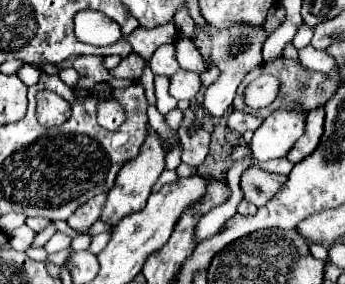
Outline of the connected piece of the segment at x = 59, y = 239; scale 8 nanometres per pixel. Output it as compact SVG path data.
M56 232L49 240L48 247L51 250L58 251L66 248L68 246L68 241L69 241L69 247L71 247L71 241L72 241L71 237L68 238L67 235L61 232Z

